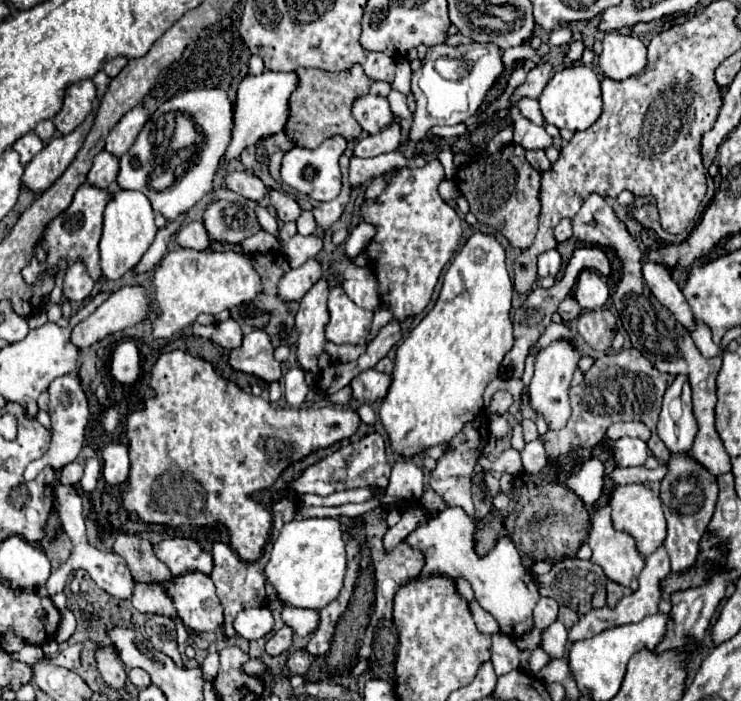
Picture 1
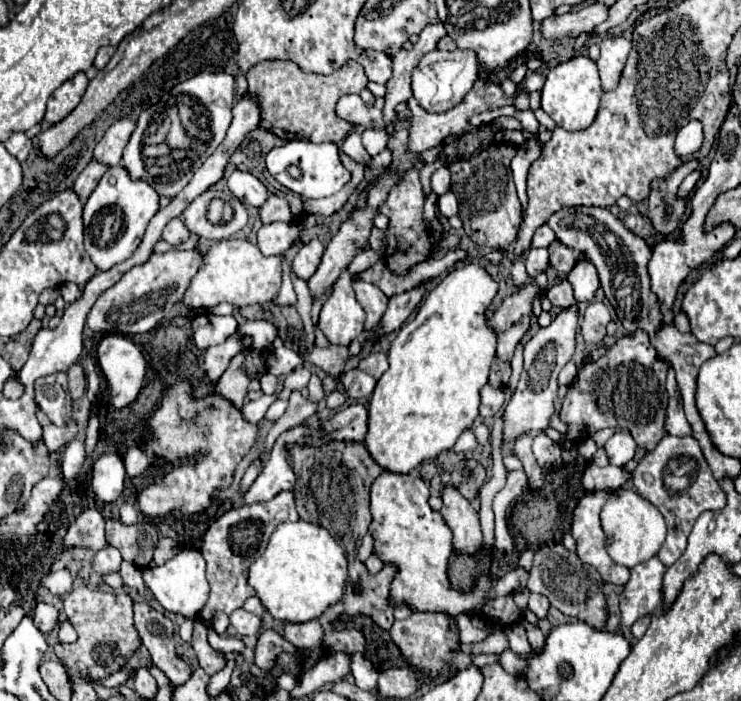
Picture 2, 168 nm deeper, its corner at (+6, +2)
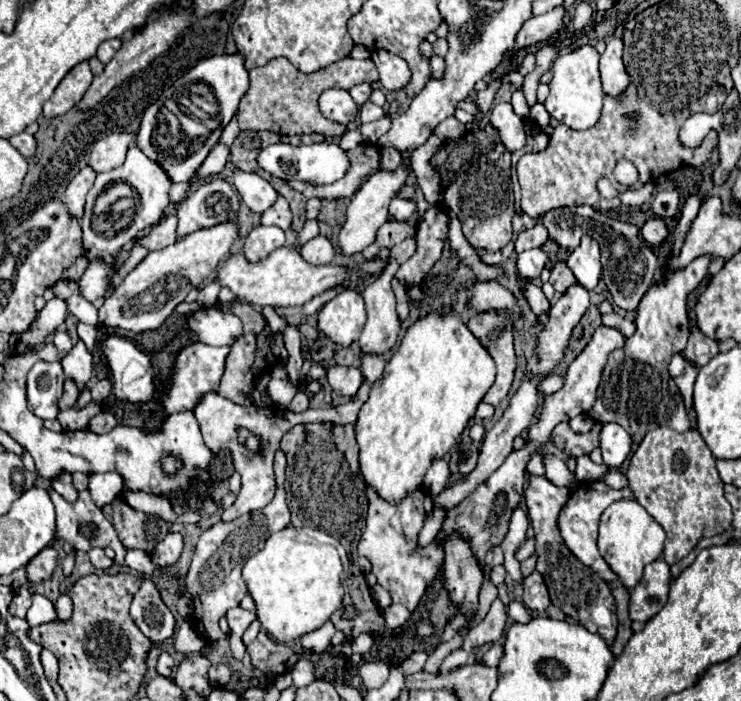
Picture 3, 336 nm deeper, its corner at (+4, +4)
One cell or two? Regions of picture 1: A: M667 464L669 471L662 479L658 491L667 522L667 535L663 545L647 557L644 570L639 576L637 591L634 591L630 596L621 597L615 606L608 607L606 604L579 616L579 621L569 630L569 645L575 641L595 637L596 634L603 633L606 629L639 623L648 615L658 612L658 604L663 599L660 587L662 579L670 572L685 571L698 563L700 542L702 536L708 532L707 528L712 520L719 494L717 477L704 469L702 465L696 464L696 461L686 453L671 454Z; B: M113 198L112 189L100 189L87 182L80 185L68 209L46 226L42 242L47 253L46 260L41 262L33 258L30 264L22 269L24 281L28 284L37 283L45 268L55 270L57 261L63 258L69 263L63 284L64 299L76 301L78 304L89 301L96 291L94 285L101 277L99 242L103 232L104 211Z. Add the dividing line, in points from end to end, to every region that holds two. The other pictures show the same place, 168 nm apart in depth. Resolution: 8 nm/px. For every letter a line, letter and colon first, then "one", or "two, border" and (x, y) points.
A: two, border (663, 544), (669, 557), (671, 571)
B: two, border (69, 264), (76, 258), (81, 258), (85, 262), (89, 274), (96, 280)

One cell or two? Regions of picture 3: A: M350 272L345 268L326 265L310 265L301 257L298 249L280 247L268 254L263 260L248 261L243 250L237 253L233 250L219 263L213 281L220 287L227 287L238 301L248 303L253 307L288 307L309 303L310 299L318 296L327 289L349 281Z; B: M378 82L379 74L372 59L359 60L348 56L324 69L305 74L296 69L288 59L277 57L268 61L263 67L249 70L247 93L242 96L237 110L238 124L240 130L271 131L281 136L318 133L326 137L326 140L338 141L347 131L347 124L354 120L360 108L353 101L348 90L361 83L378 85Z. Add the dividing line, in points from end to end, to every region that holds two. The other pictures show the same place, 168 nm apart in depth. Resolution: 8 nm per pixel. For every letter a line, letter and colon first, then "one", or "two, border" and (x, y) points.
A: one
B: two, border (347, 90), (327, 88), (319, 95), (318, 99), (318, 108), (327, 118), (346, 124)

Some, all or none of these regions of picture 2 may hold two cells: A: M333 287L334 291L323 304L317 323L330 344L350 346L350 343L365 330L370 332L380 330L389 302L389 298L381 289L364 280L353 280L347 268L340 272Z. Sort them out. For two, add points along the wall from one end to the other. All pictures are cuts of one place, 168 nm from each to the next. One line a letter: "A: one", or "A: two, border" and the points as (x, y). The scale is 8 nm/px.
A: two, border (353, 280), (351, 285), (355, 298), (366, 315), (363, 325), (364, 330)

